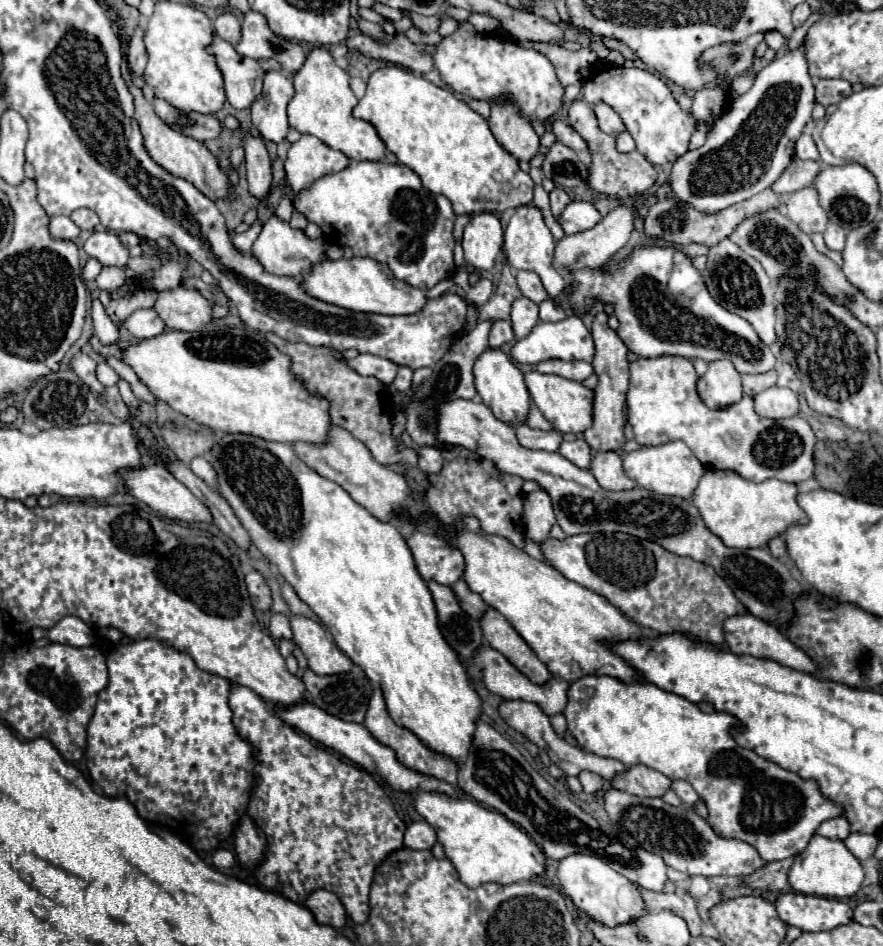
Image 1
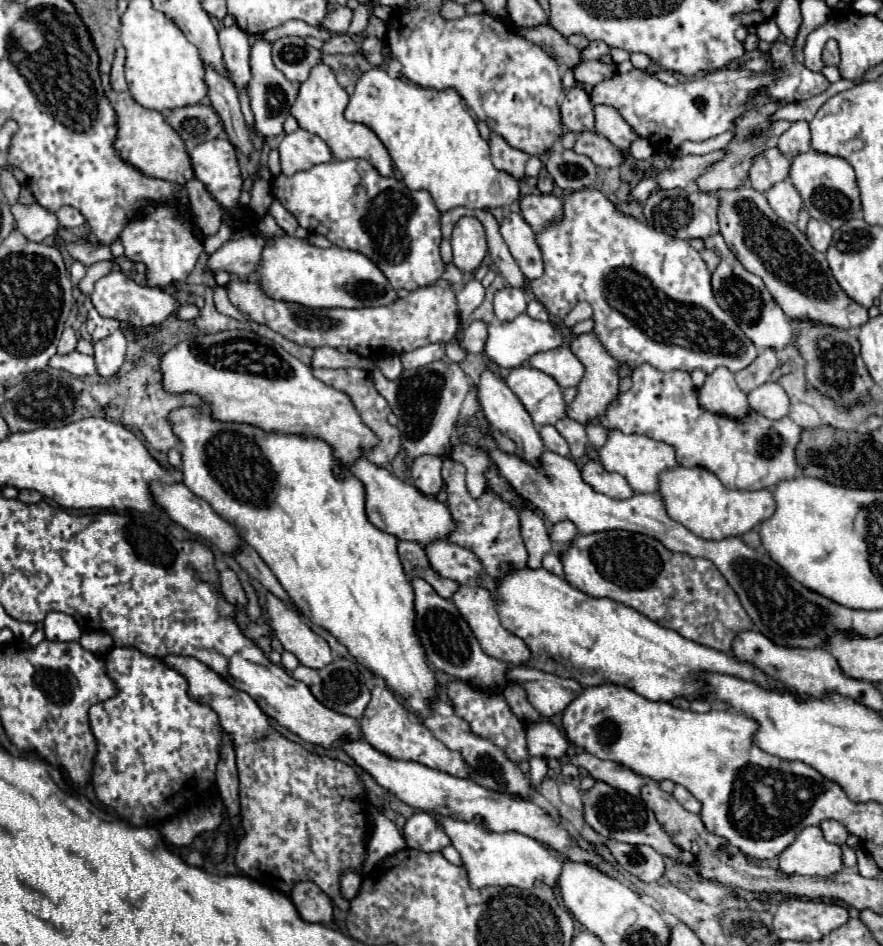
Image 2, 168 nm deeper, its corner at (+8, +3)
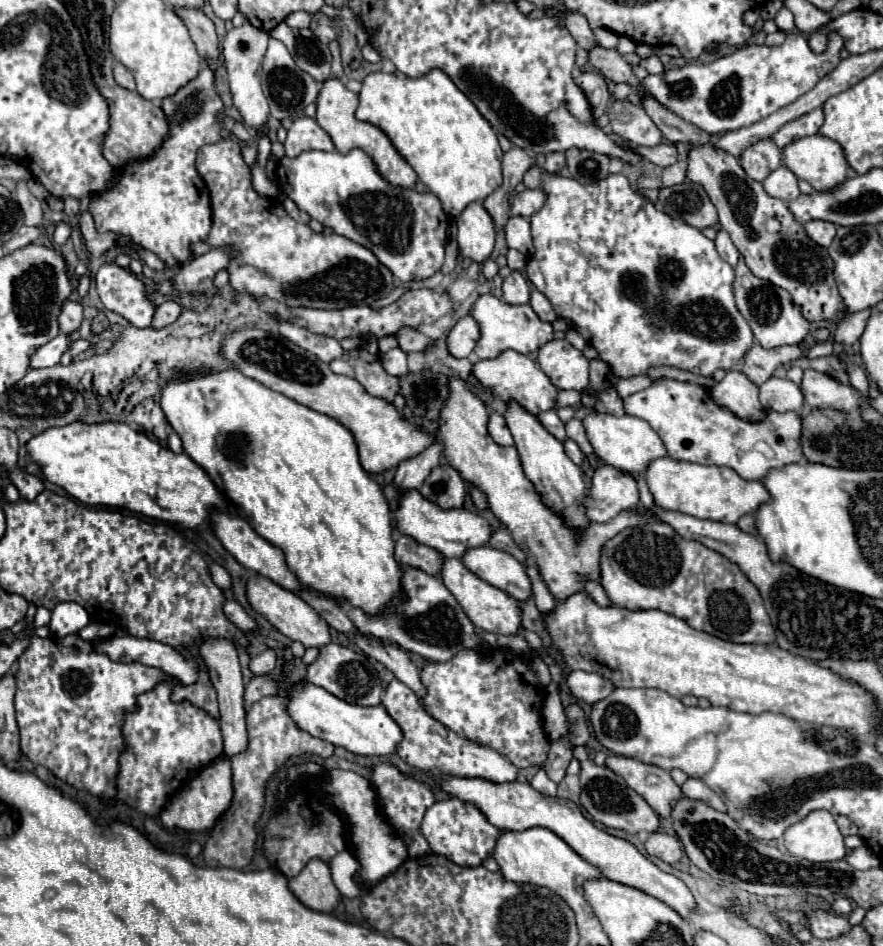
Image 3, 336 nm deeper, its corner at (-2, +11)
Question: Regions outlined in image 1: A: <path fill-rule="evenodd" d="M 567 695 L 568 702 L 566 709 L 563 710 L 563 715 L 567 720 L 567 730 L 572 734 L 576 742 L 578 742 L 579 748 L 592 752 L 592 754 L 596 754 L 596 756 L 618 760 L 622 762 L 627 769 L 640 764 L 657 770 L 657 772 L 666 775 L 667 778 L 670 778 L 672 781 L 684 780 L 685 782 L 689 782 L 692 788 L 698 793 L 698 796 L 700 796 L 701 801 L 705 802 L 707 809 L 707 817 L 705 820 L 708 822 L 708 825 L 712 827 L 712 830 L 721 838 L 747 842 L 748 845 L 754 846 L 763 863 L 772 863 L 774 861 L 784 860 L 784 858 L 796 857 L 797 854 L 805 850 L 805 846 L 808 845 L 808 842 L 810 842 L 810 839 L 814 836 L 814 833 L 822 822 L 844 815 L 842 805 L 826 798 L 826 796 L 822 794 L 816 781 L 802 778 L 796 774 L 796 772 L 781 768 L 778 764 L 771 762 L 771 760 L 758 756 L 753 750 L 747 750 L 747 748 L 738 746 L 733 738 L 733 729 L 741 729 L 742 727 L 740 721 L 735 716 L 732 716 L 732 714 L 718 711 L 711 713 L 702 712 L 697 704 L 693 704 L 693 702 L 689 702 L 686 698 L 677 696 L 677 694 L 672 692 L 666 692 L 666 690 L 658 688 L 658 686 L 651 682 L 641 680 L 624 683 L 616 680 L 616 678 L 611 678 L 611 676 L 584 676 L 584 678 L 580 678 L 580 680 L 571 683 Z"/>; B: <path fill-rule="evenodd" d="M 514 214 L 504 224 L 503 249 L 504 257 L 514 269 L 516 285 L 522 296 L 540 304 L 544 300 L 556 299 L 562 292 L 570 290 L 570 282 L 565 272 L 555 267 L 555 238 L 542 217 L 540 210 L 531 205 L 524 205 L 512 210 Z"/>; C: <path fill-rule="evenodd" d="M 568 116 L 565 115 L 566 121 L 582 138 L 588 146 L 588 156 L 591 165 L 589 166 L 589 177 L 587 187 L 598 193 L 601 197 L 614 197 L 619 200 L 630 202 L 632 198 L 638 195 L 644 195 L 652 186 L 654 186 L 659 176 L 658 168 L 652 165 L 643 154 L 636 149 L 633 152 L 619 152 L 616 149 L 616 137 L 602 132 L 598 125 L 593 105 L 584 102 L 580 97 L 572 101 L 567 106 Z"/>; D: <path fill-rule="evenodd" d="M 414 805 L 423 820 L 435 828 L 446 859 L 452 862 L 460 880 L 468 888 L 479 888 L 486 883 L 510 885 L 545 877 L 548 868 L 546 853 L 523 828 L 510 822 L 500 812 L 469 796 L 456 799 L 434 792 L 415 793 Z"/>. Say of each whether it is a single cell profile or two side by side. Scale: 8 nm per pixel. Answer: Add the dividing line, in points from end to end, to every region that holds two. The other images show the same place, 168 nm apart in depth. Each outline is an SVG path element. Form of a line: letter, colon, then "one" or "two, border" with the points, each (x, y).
A: one
B: two, border (514, 270), (519, 268), (533, 271), (550, 297)
C: one
D: one

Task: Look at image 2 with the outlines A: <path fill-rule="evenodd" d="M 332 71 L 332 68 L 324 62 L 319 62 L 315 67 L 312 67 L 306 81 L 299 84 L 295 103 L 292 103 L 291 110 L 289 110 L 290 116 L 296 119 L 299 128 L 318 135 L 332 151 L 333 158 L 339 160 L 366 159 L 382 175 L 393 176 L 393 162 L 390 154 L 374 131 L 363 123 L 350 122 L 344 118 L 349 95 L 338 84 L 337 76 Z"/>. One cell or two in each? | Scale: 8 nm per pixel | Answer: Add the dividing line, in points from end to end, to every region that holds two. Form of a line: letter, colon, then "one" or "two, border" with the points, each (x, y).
A: one

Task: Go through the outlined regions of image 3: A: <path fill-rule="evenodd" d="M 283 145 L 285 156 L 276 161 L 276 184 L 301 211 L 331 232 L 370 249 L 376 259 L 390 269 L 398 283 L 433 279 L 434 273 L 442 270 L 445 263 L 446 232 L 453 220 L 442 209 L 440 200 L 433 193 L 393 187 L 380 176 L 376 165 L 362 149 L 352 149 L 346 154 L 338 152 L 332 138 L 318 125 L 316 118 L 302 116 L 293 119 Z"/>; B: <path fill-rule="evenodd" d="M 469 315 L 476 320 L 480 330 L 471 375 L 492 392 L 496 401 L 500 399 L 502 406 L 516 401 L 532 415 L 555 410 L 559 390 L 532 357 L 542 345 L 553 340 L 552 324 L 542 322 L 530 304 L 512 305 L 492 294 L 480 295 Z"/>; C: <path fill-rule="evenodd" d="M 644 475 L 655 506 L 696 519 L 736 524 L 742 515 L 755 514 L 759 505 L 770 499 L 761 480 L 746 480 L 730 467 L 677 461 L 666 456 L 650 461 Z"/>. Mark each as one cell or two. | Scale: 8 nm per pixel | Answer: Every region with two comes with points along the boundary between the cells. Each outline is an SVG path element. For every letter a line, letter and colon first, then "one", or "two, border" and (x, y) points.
A: two, border (335, 150), (311, 149), (304, 150), (292, 157), (285, 156)
B: two, border (532, 355), (507, 349), (492, 358), (474, 359)
C: one

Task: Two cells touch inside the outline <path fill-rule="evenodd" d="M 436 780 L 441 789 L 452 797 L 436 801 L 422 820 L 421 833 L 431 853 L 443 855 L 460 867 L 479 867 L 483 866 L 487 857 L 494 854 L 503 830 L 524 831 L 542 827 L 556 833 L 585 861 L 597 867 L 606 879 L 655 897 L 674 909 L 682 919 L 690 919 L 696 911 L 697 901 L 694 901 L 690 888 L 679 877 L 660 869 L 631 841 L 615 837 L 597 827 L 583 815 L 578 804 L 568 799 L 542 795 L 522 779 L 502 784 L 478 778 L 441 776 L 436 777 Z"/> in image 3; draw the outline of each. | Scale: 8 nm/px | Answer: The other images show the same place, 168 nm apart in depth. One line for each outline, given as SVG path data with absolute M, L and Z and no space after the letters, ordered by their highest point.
M441 776L436 777L436 780L443 791L478 807L488 822L496 828L505 831L524 831L534 827L550 829L585 861L597 867L606 879L639 889L639 891L655 897L674 909L682 919L690 919L692 913L696 911L697 901L694 901L690 888L679 877L660 869L650 861L651 859L644 851L637 849L631 841L615 837L597 827L583 815L578 804L576 805L568 799L542 795L522 779L502 784L478 778Z
M452 796L444 801L436 801L426 811L421 833L426 838L431 853L443 855L460 867L474 868L483 866L483 861L494 854L494 848L503 830L488 822L478 807Z

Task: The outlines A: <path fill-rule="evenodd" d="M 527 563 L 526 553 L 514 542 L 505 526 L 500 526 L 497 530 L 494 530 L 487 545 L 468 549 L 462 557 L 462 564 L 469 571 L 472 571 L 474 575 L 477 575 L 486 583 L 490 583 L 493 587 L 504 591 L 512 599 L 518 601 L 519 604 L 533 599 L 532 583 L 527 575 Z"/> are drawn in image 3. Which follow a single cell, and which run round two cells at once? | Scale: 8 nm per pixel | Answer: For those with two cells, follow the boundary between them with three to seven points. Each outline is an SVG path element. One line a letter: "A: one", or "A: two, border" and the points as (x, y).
A: two, border (487, 545), (505, 550), (526, 564)

